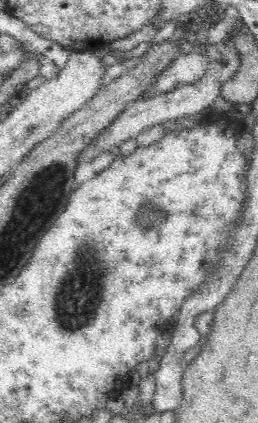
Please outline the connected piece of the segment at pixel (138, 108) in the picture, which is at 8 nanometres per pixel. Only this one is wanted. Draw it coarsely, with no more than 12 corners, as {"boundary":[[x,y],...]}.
{"boundary":[[227,41],[207,43],[208,70],[126,106],[77,156],[115,152],[146,129],[204,113],[238,70]]}

